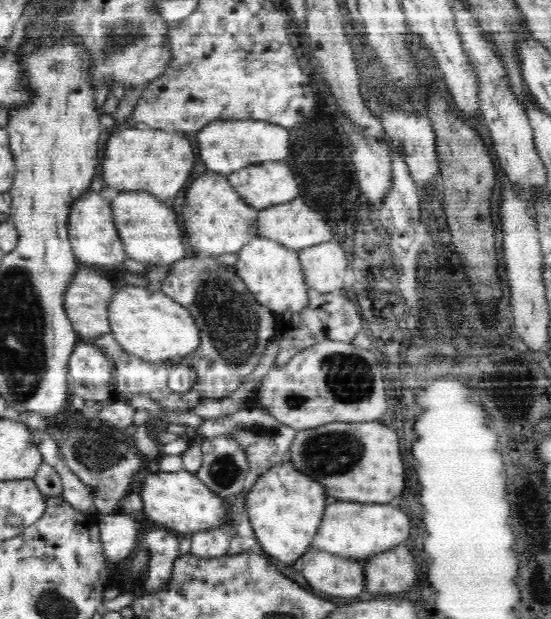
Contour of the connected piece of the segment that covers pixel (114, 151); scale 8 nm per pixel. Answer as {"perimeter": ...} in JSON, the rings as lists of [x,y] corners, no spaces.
{"perimeter":[[[140,126],[113,131],[102,162],[104,186],[119,193],[152,192],[152,196],[166,203],[168,198],[175,199],[188,186],[196,166],[195,147],[181,133]]]}

